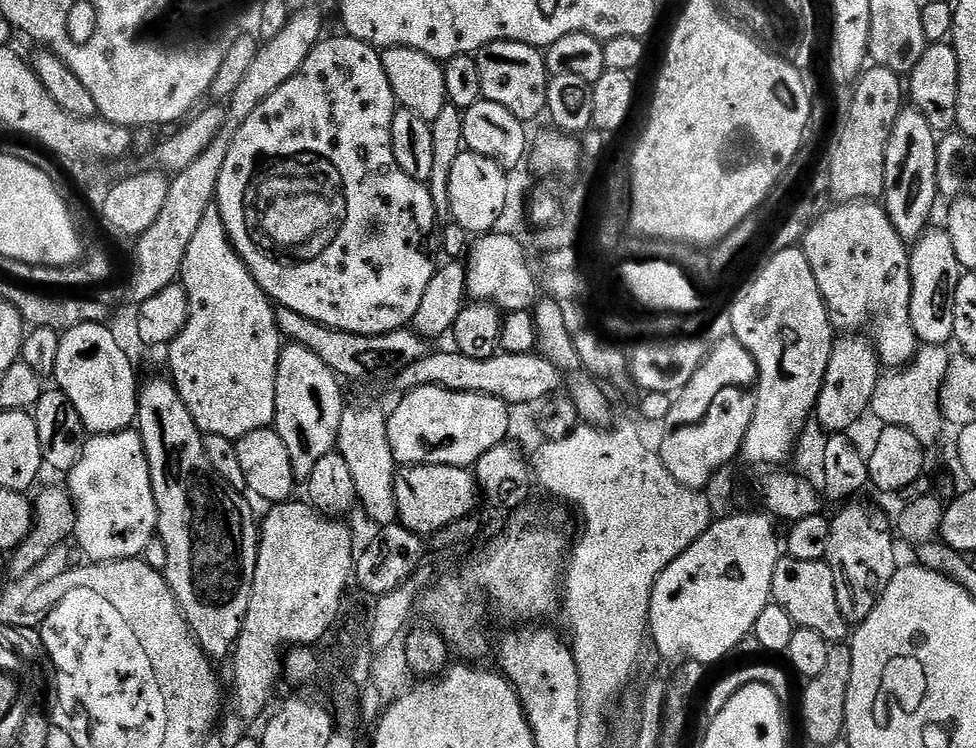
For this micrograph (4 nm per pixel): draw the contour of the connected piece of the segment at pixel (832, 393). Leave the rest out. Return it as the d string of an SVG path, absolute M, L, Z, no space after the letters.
M860 334L841 335L833 343L830 364L826 366L826 378L816 400L814 420L828 434L847 433L851 424L871 409L874 390L882 375L882 365L872 349L871 339L867 335L856 335Z

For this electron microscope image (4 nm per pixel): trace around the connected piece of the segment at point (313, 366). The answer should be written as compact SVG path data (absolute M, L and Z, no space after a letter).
M288 342L280 349L276 375L276 422L274 431L290 453L290 466L297 481L307 481L310 470L318 458L326 458L336 446L338 426L346 407L341 381L335 372L318 358L312 350L295 342Z

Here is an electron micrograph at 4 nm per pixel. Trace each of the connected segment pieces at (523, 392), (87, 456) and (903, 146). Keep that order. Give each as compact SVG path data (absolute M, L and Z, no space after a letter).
M432 350L427 356L414 362L414 366L406 366L406 370L400 373L398 380L399 383L404 383L403 387L408 390L437 384L446 390L497 396L499 400L504 400L510 406L516 404L536 406L561 391L560 383L563 382L564 376L565 373L558 366L554 366L554 362L550 362L545 356L536 352L510 354L501 351L483 360L482 358L466 358L466 354L457 350L450 350L450 352Z
M139 431L93 435L84 453L66 473L66 487L76 511L74 540L92 562L143 557L146 542L157 535L158 506L150 482L150 466Z
M905 106L900 109L898 118L894 122L894 130L890 130L890 140L886 142L886 166L884 167L884 195L882 207L890 218L894 230L905 242L914 242L929 227L928 219L932 216L932 207L938 201L936 190L936 146L938 134L922 118L922 114L914 107Z

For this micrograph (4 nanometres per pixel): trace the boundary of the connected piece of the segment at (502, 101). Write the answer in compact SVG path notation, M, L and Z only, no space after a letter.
M499 40L486 45L475 53L478 62L478 74L482 78L483 99L490 102L498 102L505 110L510 110L514 118L525 122L536 120L545 115L548 103L546 102L546 90L550 73L545 53L538 48L531 48L522 42L510 42Z

